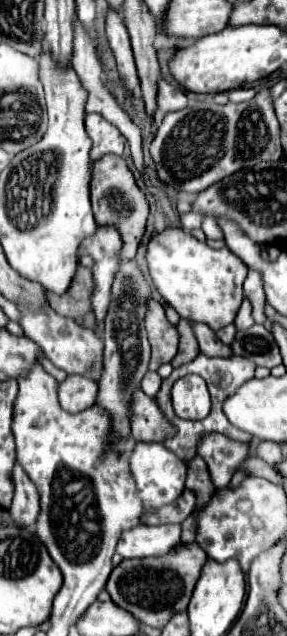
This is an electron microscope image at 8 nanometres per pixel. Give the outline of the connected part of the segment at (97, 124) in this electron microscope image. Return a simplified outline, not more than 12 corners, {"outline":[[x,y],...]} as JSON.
{"outline":[[86,115],[92,159],[122,155],[126,139],[102,115]]}

